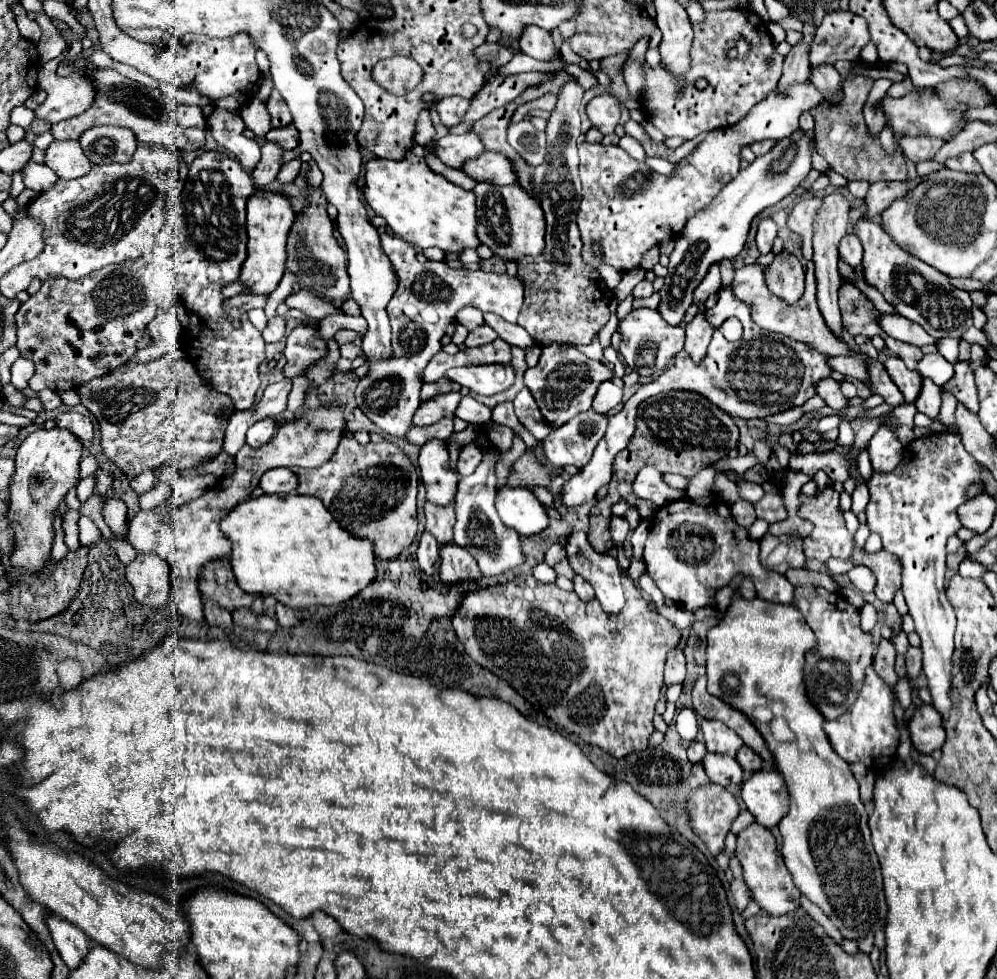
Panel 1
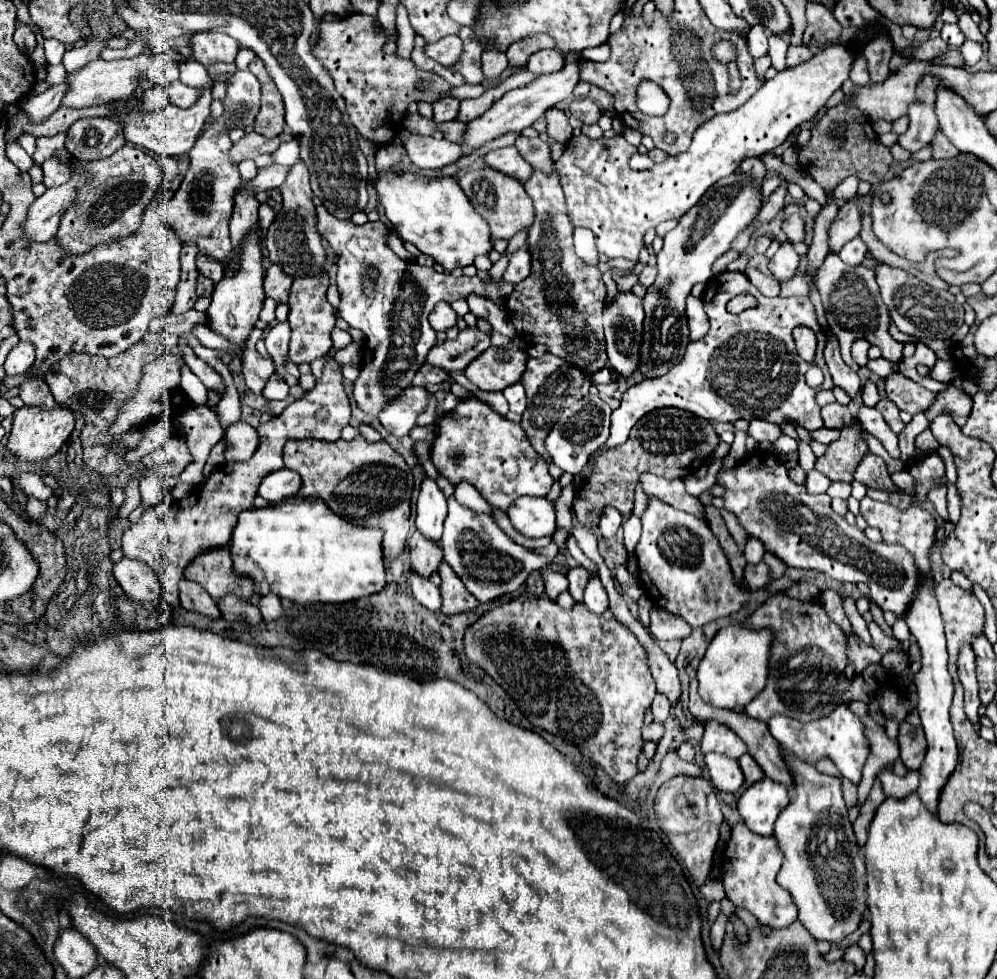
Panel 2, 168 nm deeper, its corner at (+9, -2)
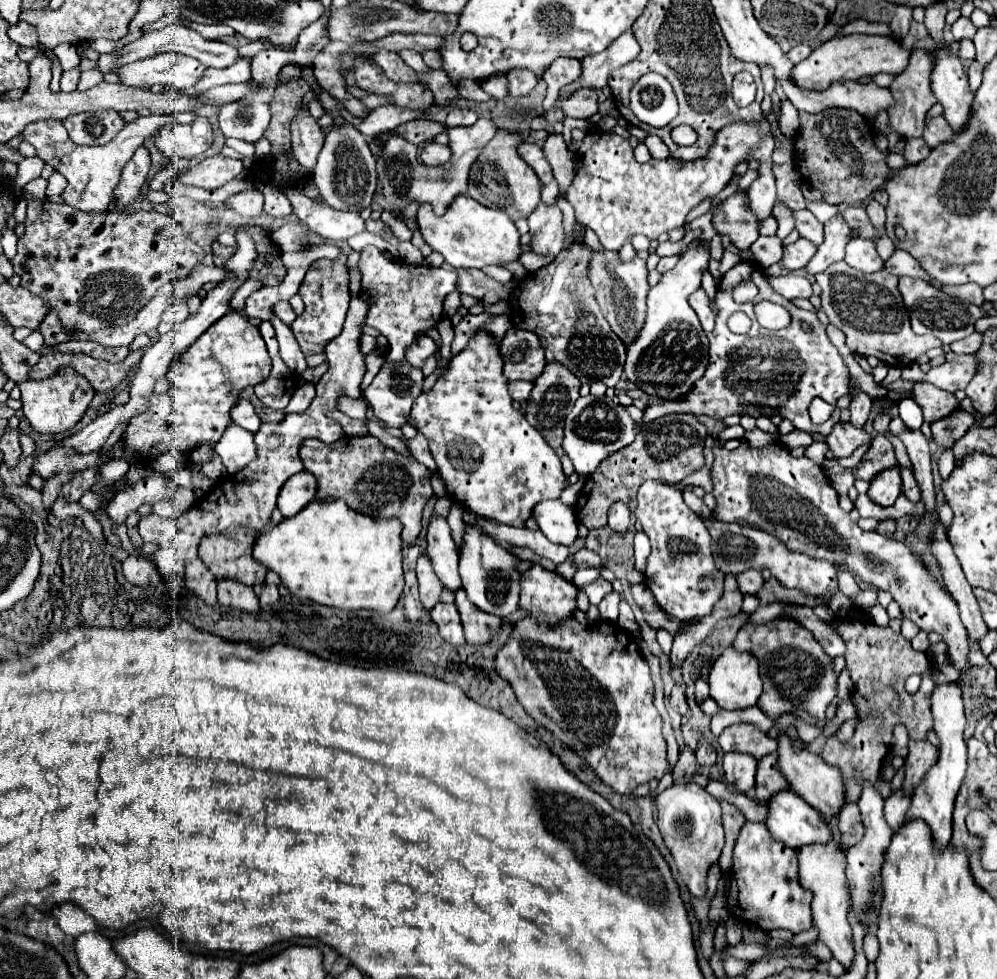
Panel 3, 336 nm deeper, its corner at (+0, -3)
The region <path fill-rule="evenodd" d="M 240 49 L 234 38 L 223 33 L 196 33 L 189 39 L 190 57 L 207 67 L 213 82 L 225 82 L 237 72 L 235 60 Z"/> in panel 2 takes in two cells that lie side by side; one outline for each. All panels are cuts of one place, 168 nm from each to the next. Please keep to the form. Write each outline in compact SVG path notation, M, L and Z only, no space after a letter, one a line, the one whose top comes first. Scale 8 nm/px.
M196 33L189 39L190 57L205 67L219 63L235 63L240 49L239 43L234 38L223 33Z
M219 63L217 65L213 65L211 67L207 67L208 75L211 76L213 82L227 81L228 77L237 72L237 68L235 63L226 64Z

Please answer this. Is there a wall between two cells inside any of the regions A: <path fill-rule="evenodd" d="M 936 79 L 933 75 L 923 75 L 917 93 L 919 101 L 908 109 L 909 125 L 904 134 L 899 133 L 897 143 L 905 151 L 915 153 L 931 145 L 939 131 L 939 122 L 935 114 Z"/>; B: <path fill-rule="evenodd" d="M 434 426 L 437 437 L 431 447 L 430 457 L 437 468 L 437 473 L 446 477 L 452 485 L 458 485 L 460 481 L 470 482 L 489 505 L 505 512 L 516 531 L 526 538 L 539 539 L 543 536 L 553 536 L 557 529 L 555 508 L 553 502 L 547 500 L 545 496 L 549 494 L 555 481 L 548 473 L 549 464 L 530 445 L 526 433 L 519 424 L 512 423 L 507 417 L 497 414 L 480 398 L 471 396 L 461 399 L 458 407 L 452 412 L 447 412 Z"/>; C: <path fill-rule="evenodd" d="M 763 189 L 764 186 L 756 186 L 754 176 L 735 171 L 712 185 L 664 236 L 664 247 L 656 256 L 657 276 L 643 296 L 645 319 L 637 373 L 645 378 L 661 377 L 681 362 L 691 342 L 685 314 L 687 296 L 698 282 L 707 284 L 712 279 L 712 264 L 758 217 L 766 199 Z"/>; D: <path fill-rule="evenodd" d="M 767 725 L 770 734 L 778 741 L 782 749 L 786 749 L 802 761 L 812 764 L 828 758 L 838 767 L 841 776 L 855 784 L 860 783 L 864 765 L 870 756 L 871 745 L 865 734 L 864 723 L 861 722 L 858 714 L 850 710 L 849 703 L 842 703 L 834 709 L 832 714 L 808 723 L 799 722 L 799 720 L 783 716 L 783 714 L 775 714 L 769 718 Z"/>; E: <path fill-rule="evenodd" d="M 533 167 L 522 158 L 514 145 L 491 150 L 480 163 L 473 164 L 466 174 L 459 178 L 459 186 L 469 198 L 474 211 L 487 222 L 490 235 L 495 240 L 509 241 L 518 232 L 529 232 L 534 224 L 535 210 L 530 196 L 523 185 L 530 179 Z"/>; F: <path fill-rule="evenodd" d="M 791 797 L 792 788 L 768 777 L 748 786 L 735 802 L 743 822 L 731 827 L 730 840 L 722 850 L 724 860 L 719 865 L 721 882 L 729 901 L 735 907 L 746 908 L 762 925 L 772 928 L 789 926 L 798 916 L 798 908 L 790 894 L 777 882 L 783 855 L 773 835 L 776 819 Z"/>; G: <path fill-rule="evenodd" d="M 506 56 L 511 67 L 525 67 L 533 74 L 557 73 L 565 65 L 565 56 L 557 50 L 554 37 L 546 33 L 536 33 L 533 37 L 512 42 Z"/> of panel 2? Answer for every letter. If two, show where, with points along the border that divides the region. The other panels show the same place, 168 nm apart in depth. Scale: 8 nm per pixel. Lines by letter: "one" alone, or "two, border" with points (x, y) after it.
A: one
B: two, border (544, 497), (521, 495), (505, 512)
C: one
D: one
E: two, border (479, 163), (510, 175), (523, 184)
F: two, border (743, 822), (760, 835), (772, 835)
G: two, border (556, 49), (540, 48), (534, 51), (527, 58), (525, 66)

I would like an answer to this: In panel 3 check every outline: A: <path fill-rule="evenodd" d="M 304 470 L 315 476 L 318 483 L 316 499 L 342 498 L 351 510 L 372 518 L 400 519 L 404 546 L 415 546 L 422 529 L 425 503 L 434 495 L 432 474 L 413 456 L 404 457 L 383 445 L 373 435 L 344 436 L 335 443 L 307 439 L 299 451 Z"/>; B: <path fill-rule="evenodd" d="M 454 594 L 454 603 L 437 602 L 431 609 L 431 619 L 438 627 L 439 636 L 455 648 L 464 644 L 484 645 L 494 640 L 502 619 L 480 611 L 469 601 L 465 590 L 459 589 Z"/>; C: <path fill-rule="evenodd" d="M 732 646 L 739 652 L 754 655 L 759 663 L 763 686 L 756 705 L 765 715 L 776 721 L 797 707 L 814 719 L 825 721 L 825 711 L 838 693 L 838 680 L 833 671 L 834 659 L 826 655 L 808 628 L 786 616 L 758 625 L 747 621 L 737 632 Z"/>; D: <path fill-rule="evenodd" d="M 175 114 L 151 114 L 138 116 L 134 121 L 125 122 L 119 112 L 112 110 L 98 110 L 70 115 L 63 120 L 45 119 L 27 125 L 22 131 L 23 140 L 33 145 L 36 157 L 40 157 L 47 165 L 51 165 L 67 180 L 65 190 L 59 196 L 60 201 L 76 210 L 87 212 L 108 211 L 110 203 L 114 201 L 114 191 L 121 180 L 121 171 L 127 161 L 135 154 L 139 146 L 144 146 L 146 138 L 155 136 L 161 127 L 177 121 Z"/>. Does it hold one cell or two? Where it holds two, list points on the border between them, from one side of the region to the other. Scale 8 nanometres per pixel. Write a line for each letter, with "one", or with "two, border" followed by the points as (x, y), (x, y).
A: one
B: two, border (454, 603), (459, 614), (466, 643)
C: one
D: two, border (62, 120), (69, 138), (76, 144), (81, 145), (104, 144), (108, 142), (125, 122)

